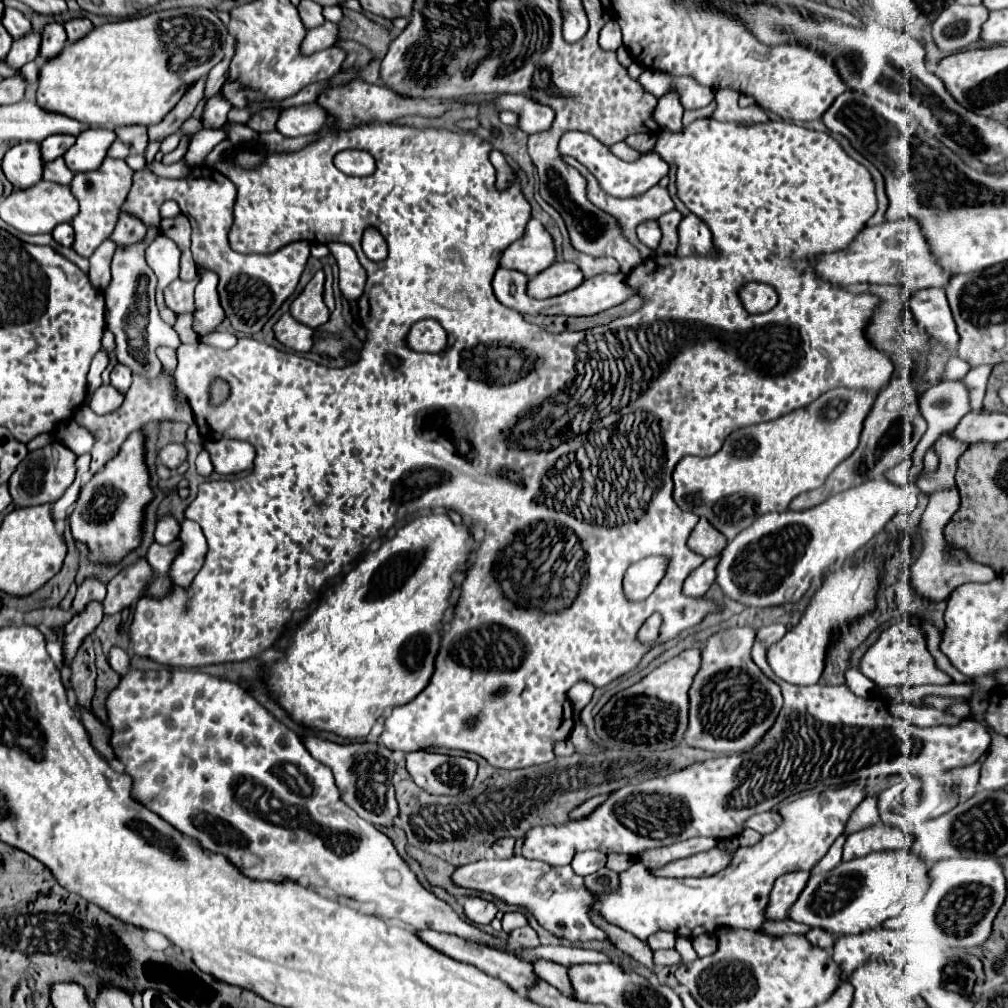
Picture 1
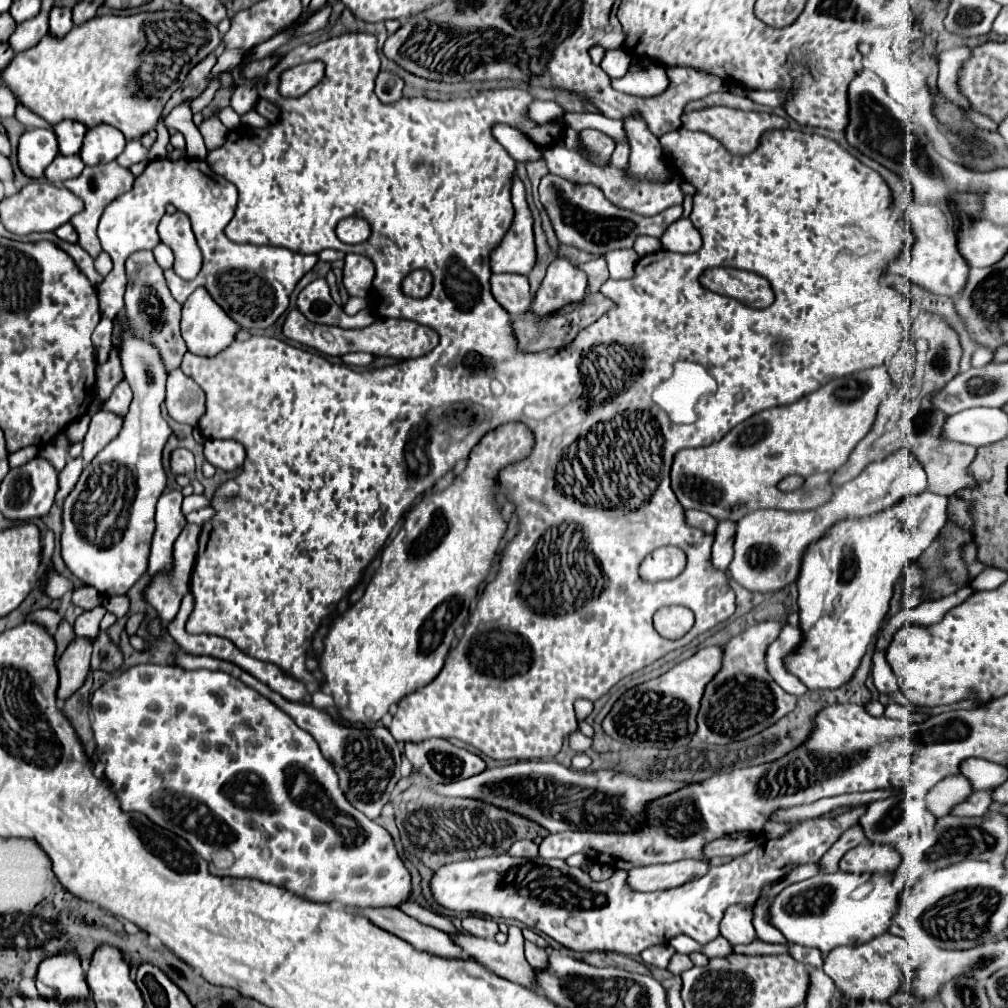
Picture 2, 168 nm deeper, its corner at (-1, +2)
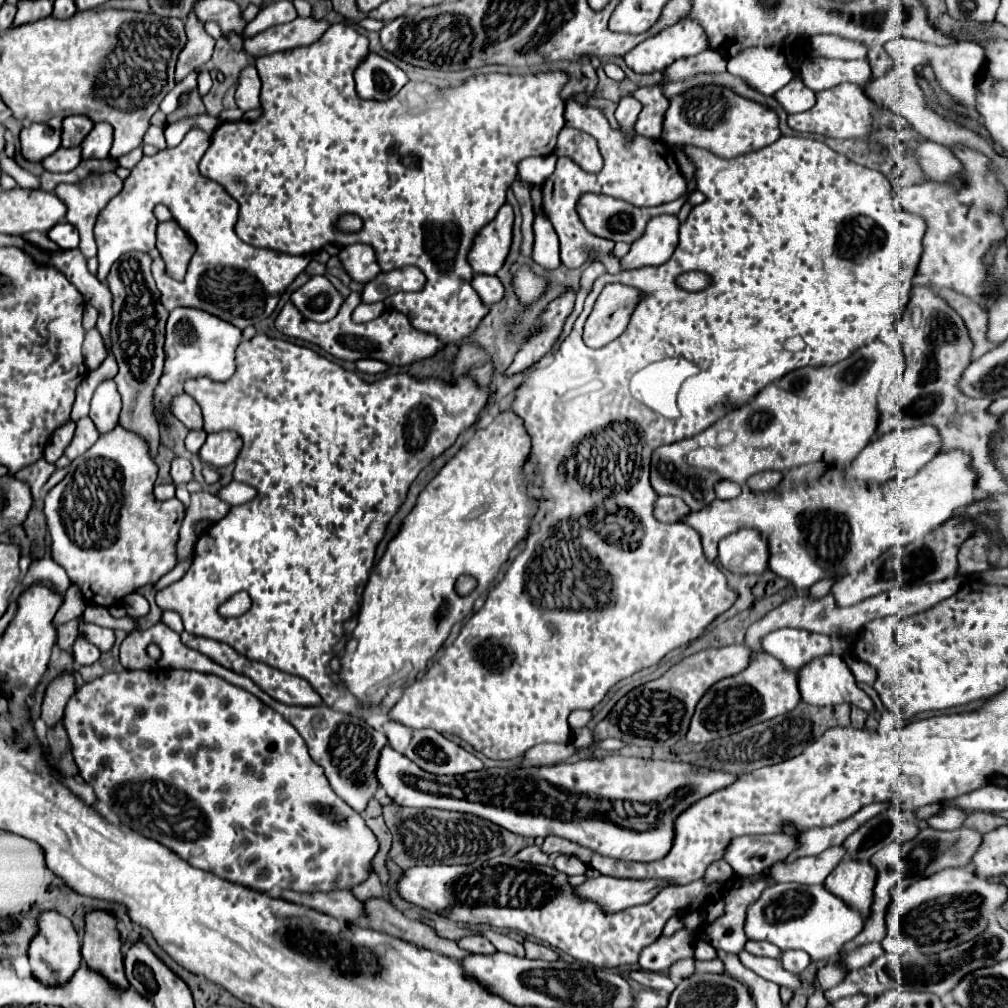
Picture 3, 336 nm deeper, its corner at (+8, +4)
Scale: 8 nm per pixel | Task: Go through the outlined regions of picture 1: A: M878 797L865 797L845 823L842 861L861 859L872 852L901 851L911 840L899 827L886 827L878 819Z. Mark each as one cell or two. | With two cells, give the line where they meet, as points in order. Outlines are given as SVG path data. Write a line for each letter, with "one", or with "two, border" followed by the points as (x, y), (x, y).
A: two, border (879, 823), (866, 827), (863, 830), (855, 831), (846, 837)

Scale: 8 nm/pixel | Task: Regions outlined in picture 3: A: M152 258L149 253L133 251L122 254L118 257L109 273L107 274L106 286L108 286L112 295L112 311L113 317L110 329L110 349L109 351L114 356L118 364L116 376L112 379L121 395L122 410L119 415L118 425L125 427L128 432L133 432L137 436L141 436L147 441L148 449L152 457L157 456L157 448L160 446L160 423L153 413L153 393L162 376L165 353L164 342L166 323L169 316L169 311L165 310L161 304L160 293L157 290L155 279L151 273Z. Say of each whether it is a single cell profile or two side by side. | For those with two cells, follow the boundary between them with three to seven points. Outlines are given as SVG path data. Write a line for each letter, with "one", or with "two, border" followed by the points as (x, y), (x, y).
A: one

